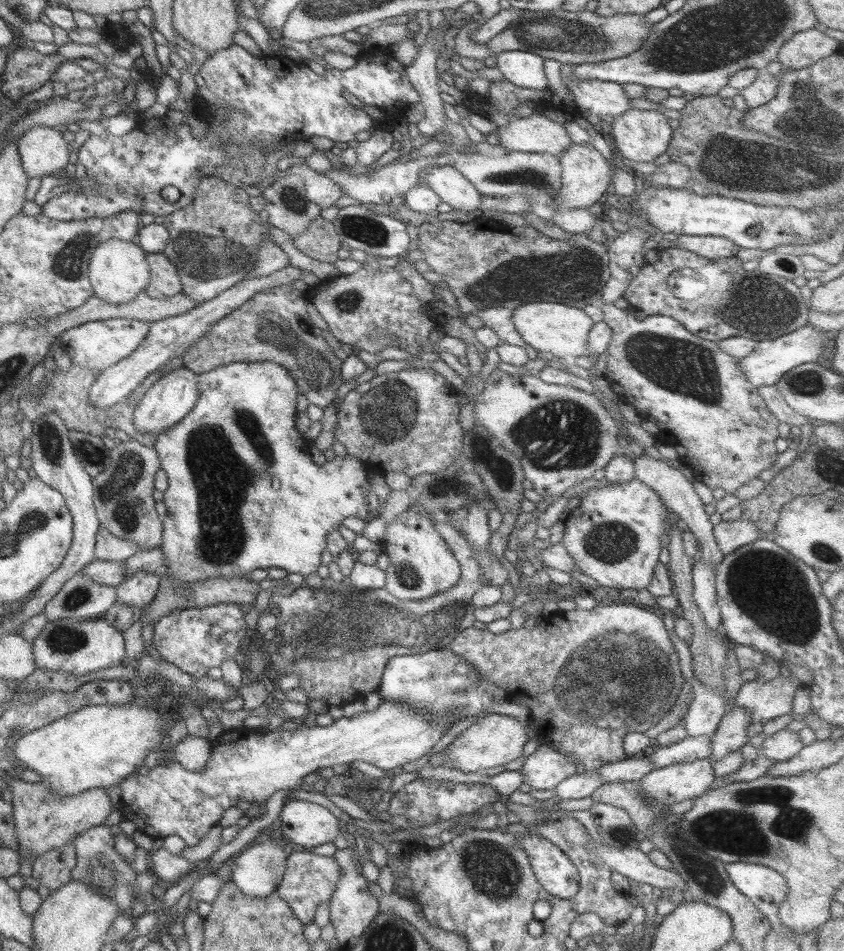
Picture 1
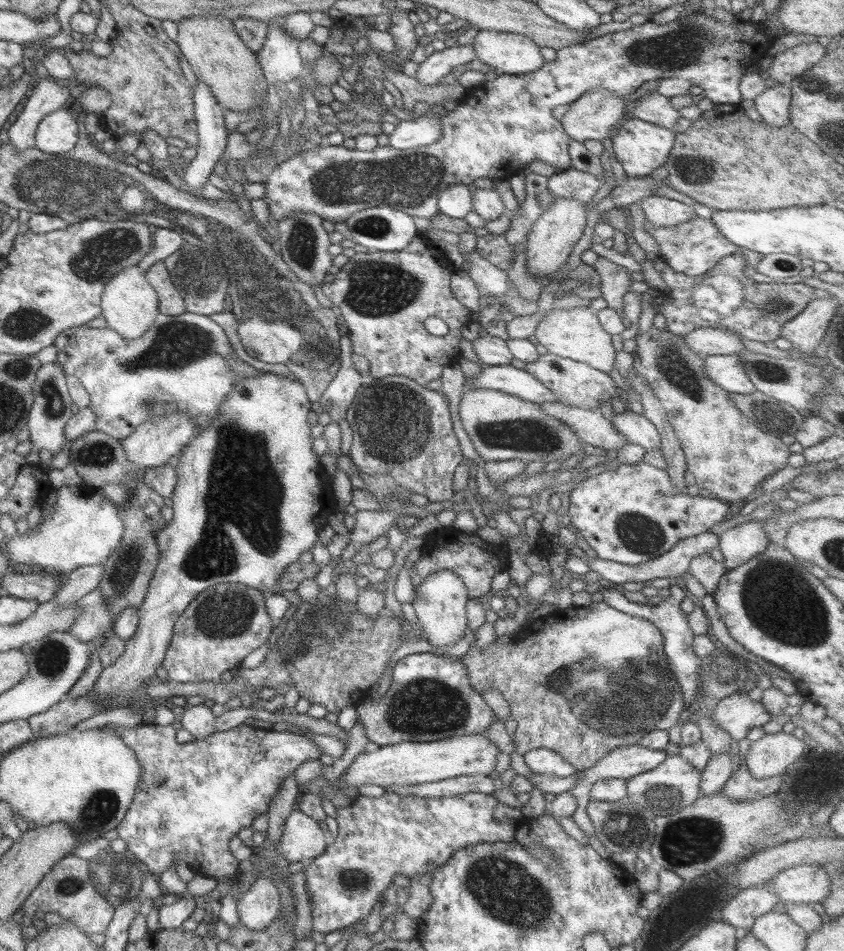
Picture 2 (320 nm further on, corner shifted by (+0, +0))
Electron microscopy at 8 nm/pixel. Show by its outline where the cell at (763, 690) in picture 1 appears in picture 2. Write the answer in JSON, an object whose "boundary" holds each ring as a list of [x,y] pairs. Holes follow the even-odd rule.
{"boundary":[[[736,692],[719,700],[711,712],[711,721],[736,742],[745,739],[749,730],[769,720],[769,712],[765,711],[760,702]]]}

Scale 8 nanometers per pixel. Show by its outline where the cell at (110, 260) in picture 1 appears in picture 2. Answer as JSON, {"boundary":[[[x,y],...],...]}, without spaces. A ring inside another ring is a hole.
{"boundary":[[[138,267],[121,270],[106,282],[101,291],[100,314],[106,327],[123,340],[139,338],[153,324],[158,315],[157,296]]]}

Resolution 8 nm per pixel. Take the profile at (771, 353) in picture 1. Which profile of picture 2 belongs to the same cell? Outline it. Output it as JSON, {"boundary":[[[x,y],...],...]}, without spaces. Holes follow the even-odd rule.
{"boundary":[[[736,353],[705,356],[702,361],[705,367],[705,377],[719,389],[731,394],[749,394],[754,391]]]}

